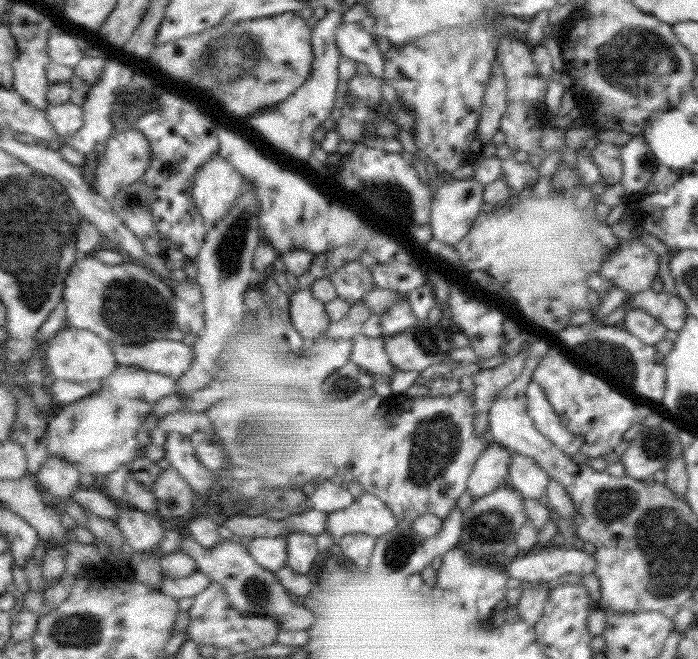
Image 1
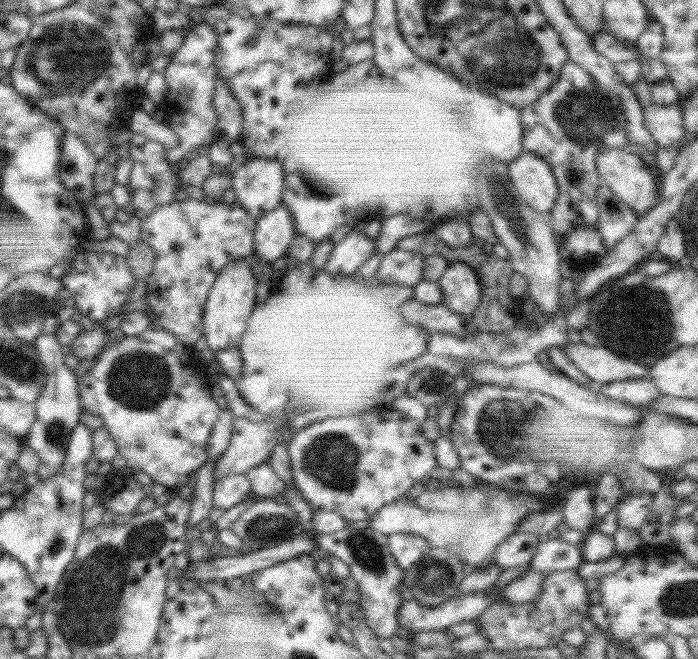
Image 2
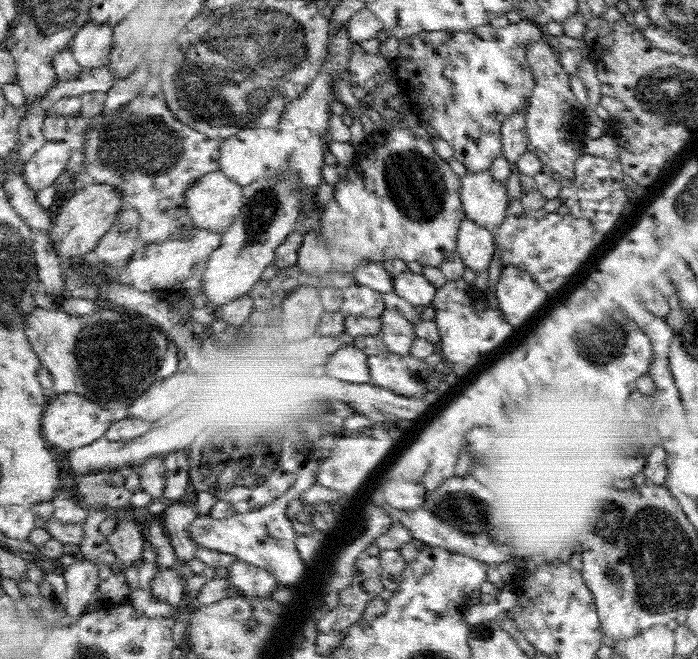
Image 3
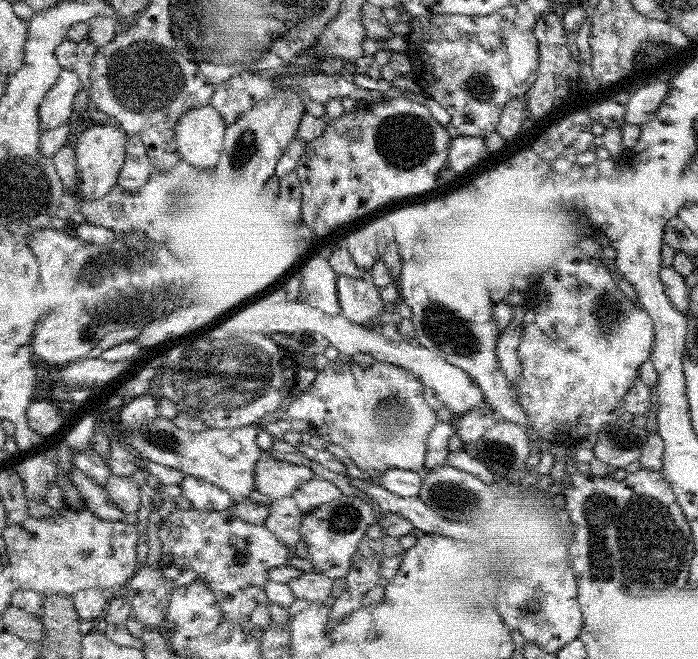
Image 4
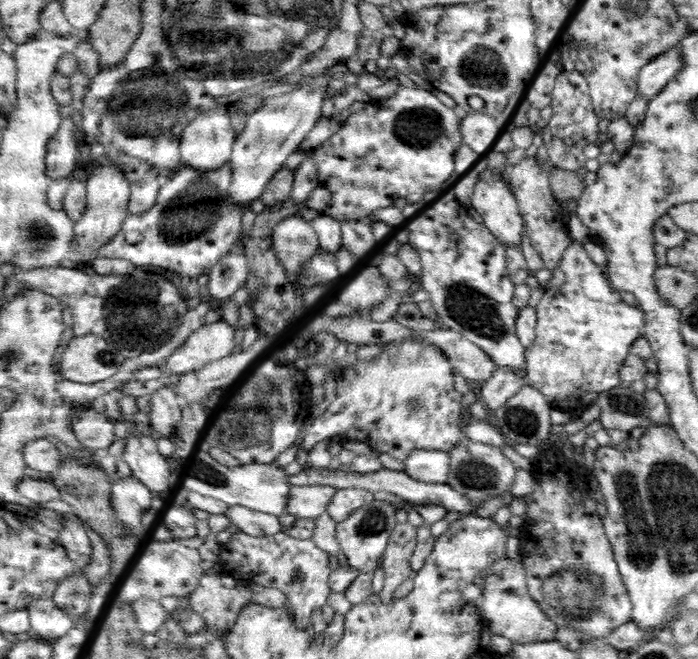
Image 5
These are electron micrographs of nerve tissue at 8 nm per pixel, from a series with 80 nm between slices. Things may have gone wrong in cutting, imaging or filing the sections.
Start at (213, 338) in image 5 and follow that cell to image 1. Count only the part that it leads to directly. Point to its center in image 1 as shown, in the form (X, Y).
(168, 357)

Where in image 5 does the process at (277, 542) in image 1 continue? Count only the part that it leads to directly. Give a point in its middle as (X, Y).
(248, 520)

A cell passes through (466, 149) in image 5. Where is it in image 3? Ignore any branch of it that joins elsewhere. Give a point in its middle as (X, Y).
(476, 246)

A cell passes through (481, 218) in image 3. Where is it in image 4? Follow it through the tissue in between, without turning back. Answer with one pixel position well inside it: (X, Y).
(469, 156)

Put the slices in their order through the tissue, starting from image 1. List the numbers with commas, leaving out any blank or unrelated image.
1, 2, 3, 4, 5

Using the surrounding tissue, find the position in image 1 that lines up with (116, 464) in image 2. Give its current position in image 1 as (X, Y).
(648, 422)

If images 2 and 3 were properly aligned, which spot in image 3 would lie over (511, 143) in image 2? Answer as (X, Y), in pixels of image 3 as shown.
(235, 171)

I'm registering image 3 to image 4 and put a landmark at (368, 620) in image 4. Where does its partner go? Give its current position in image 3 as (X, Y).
(367, 633)

